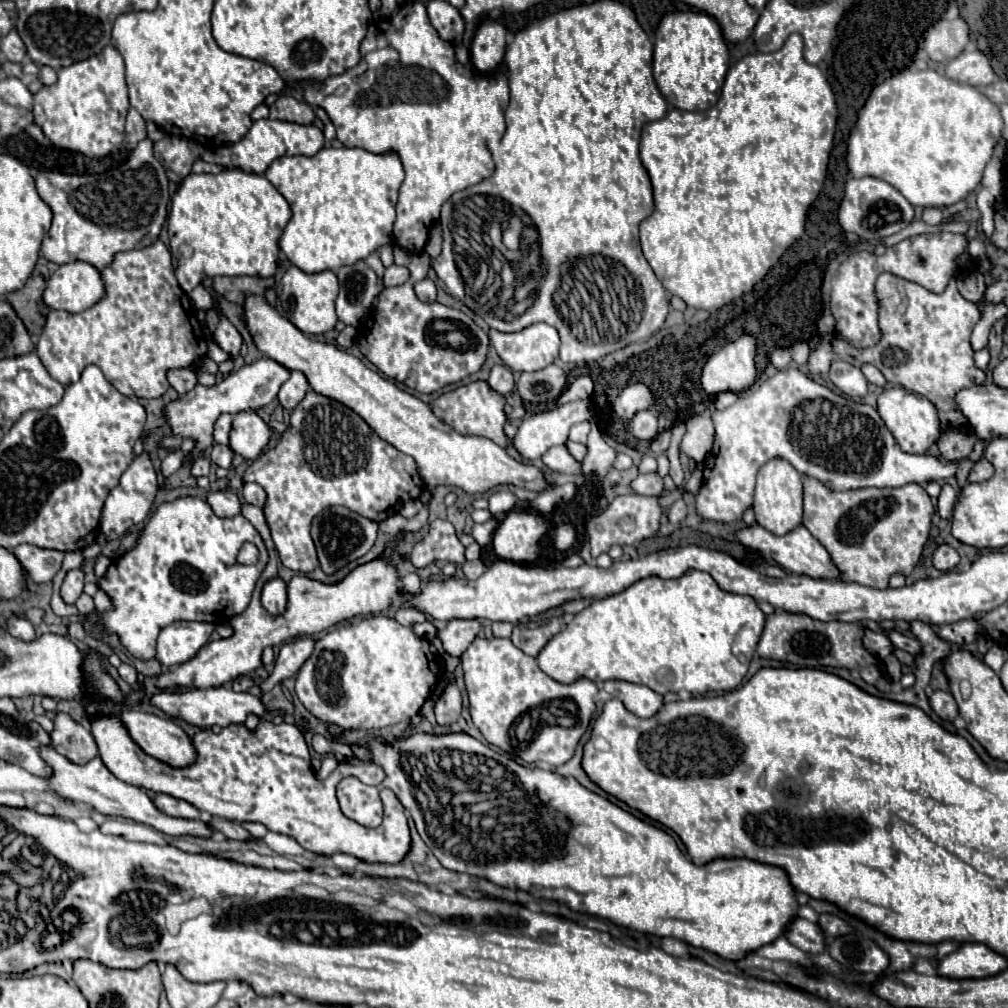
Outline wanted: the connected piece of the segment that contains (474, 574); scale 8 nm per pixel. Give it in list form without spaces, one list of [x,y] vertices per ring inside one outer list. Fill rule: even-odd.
[[[480,560],[466,562],[466,564],[462,566],[462,572],[464,572],[464,576],[466,576],[468,580],[474,580],[474,578],[478,578],[478,576],[484,572],[484,564],[482,564]]]

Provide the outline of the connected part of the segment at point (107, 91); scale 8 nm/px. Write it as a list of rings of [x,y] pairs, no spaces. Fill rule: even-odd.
[[[106,46],[102,54],[96,54],[94,58],[86,58],[82,62],[74,62],[74,66],[58,70],[56,84],[42,86],[42,90],[34,94],[33,105],[34,123],[42,128],[44,136],[57,148],[90,158],[102,158],[112,152],[124,150],[124,120],[130,104],[124,80],[124,60],[120,52],[114,46]]]

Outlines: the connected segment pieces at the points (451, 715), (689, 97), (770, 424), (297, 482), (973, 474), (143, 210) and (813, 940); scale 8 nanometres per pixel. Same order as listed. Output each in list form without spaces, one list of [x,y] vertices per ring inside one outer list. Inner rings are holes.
[[[450,682],[444,688],[434,710],[436,710],[436,722],[438,724],[452,724],[458,720],[460,710],[462,710],[462,696],[460,696],[460,690],[454,682]]]
[[[670,12],[656,30],[653,48],[653,76],[672,108],[678,110],[708,110],[718,102],[720,90],[728,72],[728,46],[714,18],[704,12]]]
[[[796,366],[778,370],[772,378],[762,382],[756,390],[748,394],[740,394],[740,398],[724,408],[714,410],[712,422],[716,428],[714,448],[706,458],[704,468],[704,482],[696,496],[698,512],[708,520],[718,522],[738,522],[748,506],[752,506],[756,474],[764,462],[770,458],[784,458],[788,460],[800,474],[812,476],[822,480],[832,490],[856,490],[856,488],[898,488],[910,482],[926,484],[927,493],[934,498],[940,493],[940,485],[944,478],[954,476],[960,461],[949,463],[940,462],[936,456],[930,454],[906,454],[900,450],[898,442],[878,416],[876,408],[858,404],[854,400],[842,398],[828,390],[826,386],[816,384],[812,378],[802,374]]]
[[[310,390],[306,398],[292,410],[290,426],[282,432],[278,444],[256,458],[246,468],[244,482],[256,482],[266,490],[266,506],[264,516],[272,532],[272,540],[280,554],[280,560],[286,568],[294,572],[312,572],[318,566],[314,542],[310,538],[310,522],[312,518],[330,506],[346,506],[364,518],[374,522],[382,522],[388,516],[396,514],[406,498],[420,498],[424,492],[424,480],[418,474],[414,458],[408,458],[394,446],[386,444],[376,436],[374,430],[348,406],[316,394]]]
[[[982,458],[980,462],[976,462],[976,464],[972,466],[972,470],[970,470],[970,474],[968,474],[968,482],[984,482],[984,480],[988,480],[992,474],[994,474],[992,464]]]
[[[148,138],[142,140],[128,156],[118,170],[110,170],[108,174],[62,174],[62,172],[42,172],[36,176],[36,188],[40,198],[52,208],[52,226],[46,238],[42,240],[42,254],[46,260],[56,264],[68,262],[88,262],[98,270],[104,270],[112,264],[114,256],[124,250],[142,248],[146,244],[154,244],[160,236],[162,224],[166,220],[166,206],[170,200],[168,194],[168,178],[162,164],[154,158],[153,142]]]
[[[792,918],[790,924],[784,930],[784,936],[788,938],[788,942],[796,948],[800,948],[806,954],[820,954],[826,948],[826,938],[822,934],[822,930],[814,924],[808,922],[804,918]]]

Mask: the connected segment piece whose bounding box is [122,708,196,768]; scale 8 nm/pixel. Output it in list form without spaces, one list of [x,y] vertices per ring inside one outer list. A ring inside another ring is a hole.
[[[126,708],[124,714],[122,714],[122,720],[124,720],[124,726],[128,728],[132,740],[152,758],[172,766],[172,768],[186,768],[190,764],[194,764],[196,760],[196,750],[194,750],[194,744],[190,740],[190,736],[178,726],[174,724],[172,720],[166,720],[166,718],[160,718],[160,716],[154,716],[154,714],[148,714],[148,712],[136,712],[136,710],[130,710]]]

